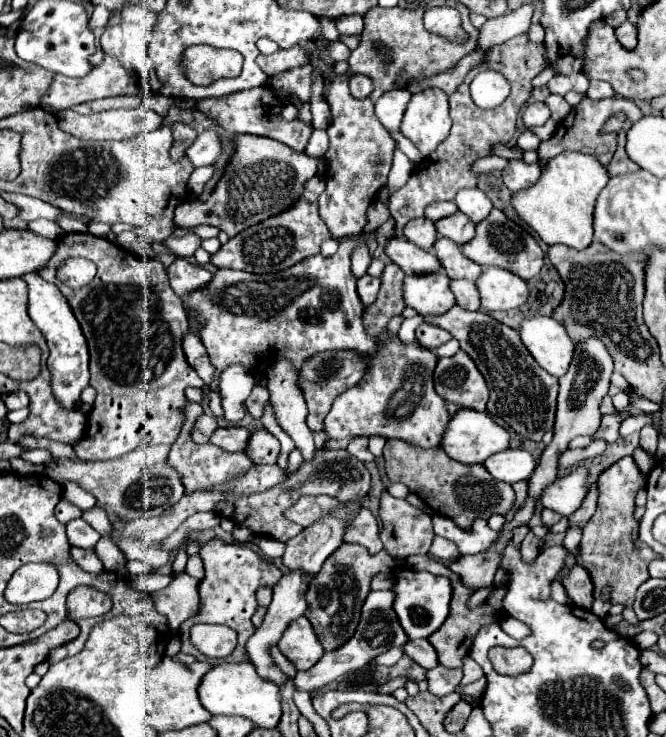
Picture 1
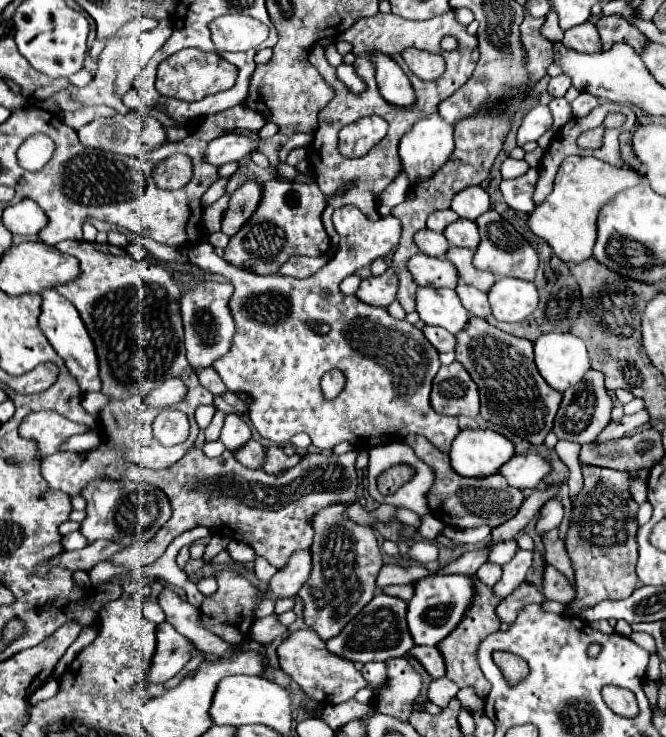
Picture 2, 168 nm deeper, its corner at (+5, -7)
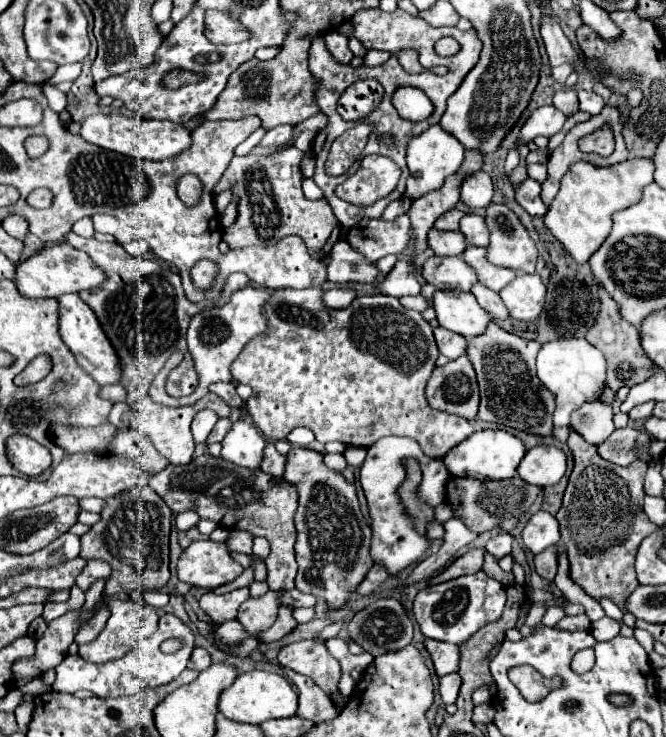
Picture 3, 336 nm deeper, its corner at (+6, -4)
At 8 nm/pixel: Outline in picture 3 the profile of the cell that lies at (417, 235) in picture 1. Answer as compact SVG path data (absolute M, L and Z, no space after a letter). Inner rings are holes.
M432 228L428 232L428 246L434 250L454 250L454 252L434 252L434 254L454 254L454 256L460 256L466 248L466 240L460 232L442 232L442 230L436 230Z

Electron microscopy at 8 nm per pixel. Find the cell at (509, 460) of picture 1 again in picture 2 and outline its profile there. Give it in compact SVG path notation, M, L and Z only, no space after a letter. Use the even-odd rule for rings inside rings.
M529 453L529 455L515 455L511 457L511 461L507 461L507 465L503 465L503 469L499 471L503 477L507 477L507 481L511 481L511 485L515 485L517 489L535 489L539 483L543 483L543 479L553 471L551 461L541 457L539 453Z

